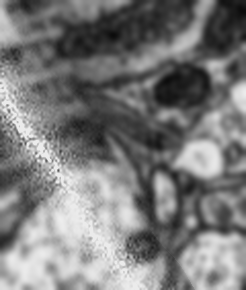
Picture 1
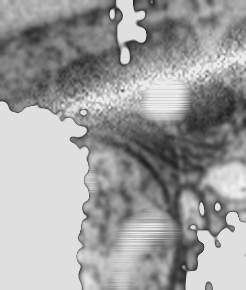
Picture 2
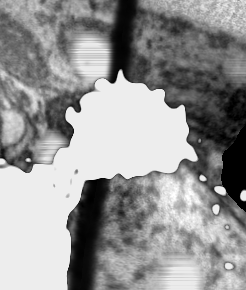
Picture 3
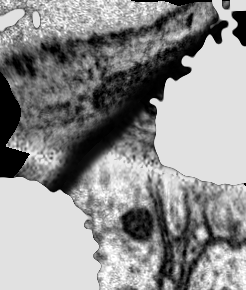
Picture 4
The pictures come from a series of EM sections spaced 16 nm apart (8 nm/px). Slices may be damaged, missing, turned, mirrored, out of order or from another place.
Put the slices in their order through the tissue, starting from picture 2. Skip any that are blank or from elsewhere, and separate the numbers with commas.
2, 3, 4, 1

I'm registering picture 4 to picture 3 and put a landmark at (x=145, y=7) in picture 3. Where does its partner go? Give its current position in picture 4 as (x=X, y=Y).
(x=89, y=33)

